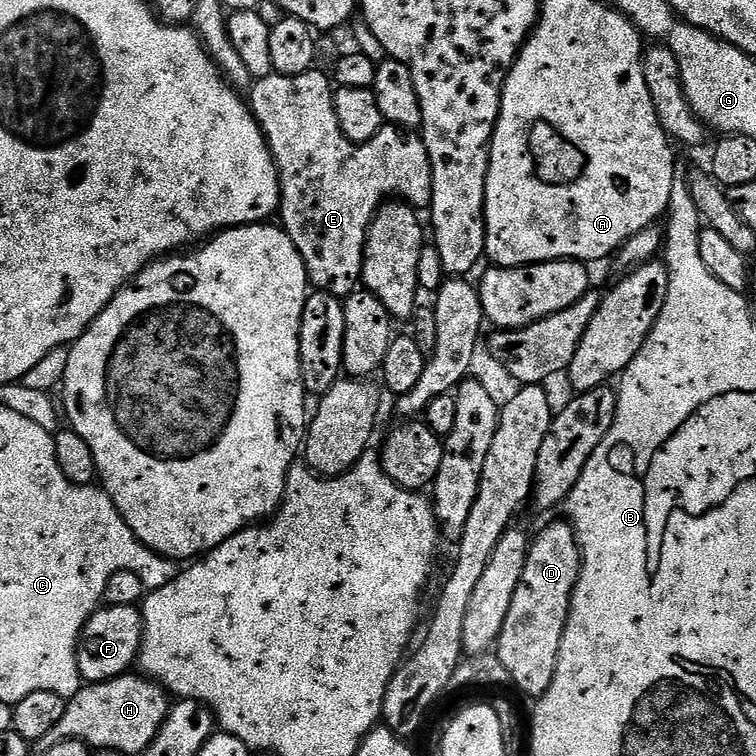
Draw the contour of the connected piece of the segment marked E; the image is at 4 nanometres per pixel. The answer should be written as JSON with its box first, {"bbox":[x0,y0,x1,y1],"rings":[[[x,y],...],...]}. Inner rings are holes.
{"bbox":[250,74,432,298],"rings":[[[305,74],[302,76],[278,76],[270,75],[257,79],[250,89],[250,107],[252,116],[264,132],[264,137],[268,140],[268,148],[272,152],[272,157],[276,163],[276,172],[280,176],[280,211],[278,213],[279,223],[285,232],[294,242],[298,254],[302,254],[302,262],[308,271],[308,278],[313,289],[329,292],[332,296],[347,298],[357,291],[364,275],[364,243],[368,237],[368,228],[372,225],[372,219],[376,217],[376,211],[381,204],[389,198],[399,198],[403,203],[412,205],[417,210],[427,209],[432,202],[432,171],[430,170],[430,158],[426,154],[426,146],[423,139],[415,131],[401,130],[395,126],[385,126],[374,138],[370,138],[365,144],[352,144],[342,134],[338,126],[338,114],[334,110],[334,84],[327,75],[316,74],[312,76]]]}

